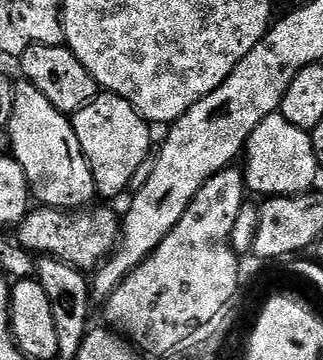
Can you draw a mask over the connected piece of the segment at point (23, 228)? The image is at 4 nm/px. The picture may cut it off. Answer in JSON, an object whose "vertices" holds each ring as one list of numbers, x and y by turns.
{"vertices":[[37,206,16,225,16,243,38,257,54,256,89,274,101,267,113,254,121,238,121,220,109,208,90,207,88,210,62,210]]}

